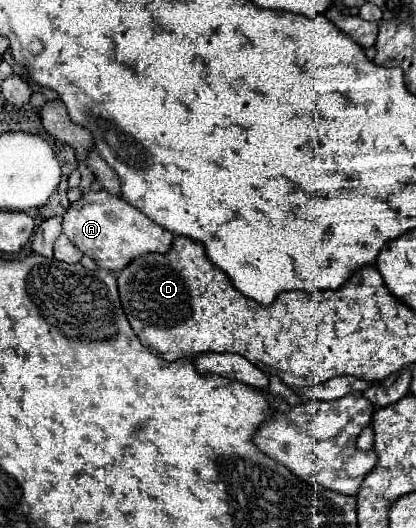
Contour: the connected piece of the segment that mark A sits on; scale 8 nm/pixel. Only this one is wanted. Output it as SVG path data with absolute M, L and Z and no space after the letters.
M88 192L78 202L70 204L64 222L64 234L70 238L74 246L78 246L86 256L90 256L98 268L106 268L112 272L120 272L134 258L150 252L168 252L172 246L174 234L166 228L154 224L146 214L138 212L138 208L130 206L120 196L110 196L108 192Z

